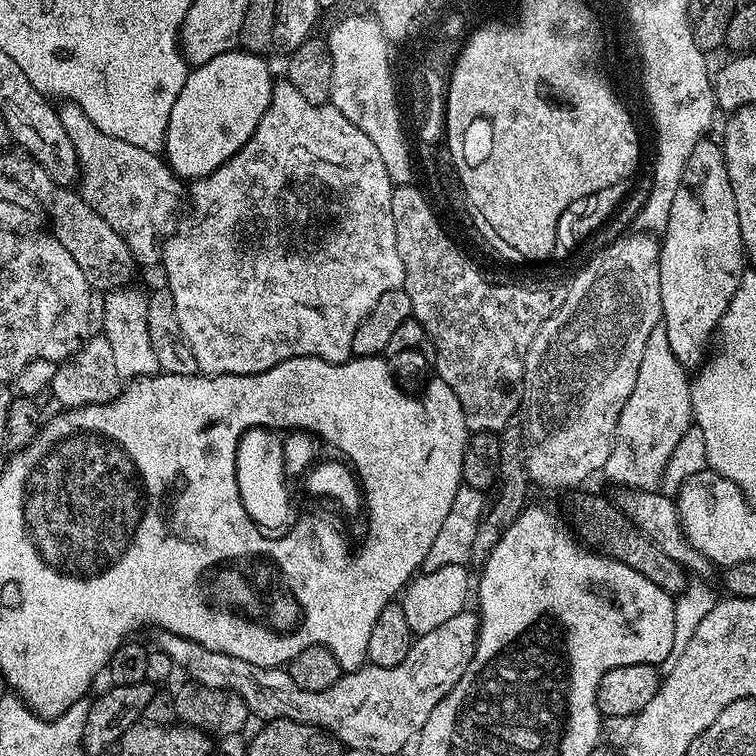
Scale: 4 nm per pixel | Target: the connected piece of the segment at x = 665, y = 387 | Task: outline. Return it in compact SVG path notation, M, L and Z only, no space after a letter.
M661 326L650 334L646 341L646 350L642 354L642 363L638 365L638 382L634 382L634 390L630 390L630 398L626 398L626 406L622 406L622 414L616 427L616 441L610 450L610 458L606 458L603 475L608 475L624 490L635 490L637 493L651 493L663 478L663 471L674 452L679 440L693 427L692 385L684 365L678 362L674 350L670 350L670 342L666 338L666 330Z

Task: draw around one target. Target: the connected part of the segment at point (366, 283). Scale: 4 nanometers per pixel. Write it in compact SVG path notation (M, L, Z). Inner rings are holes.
M276 82L272 85L270 106L266 106L262 122L258 122L254 134L244 143L242 150L218 166L218 170L201 180L191 181L190 188L192 213L180 229L177 227L165 239L162 245L162 269L168 279L165 280L166 286L174 298L178 326L198 362L200 372L205 376L249 376L270 370L290 358L313 356L331 364L345 364L353 359L354 333L358 331L358 326L362 326L362 318L374 310L378 298L382 298L386 290L404 286L404 267L398 254L398 238L394 234L393 184L374 142L370 142L370 138L366 138L366 134L362 134L362 130L358 130L358 126L354 126L354 122L333 108L331 103L311 104L302 98L302 94L298 94L298 90L294 90L292 84Z

